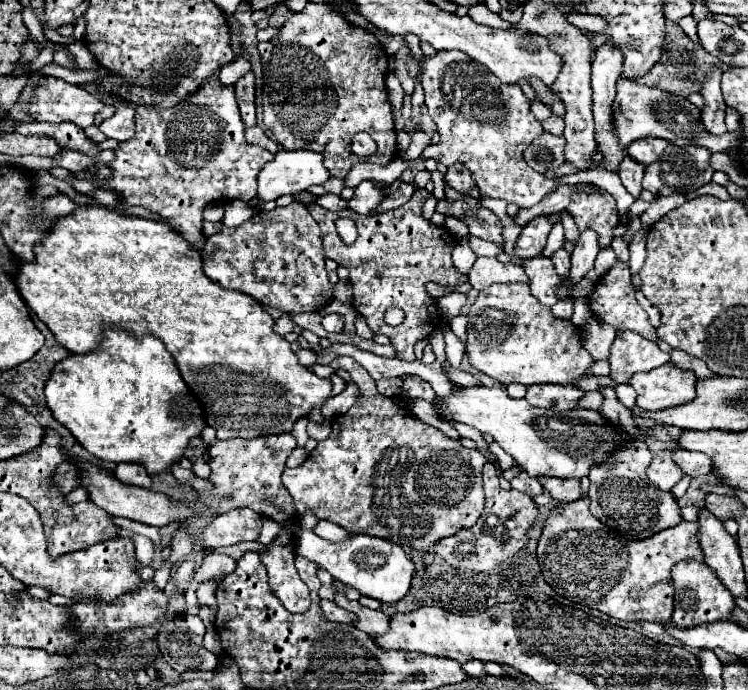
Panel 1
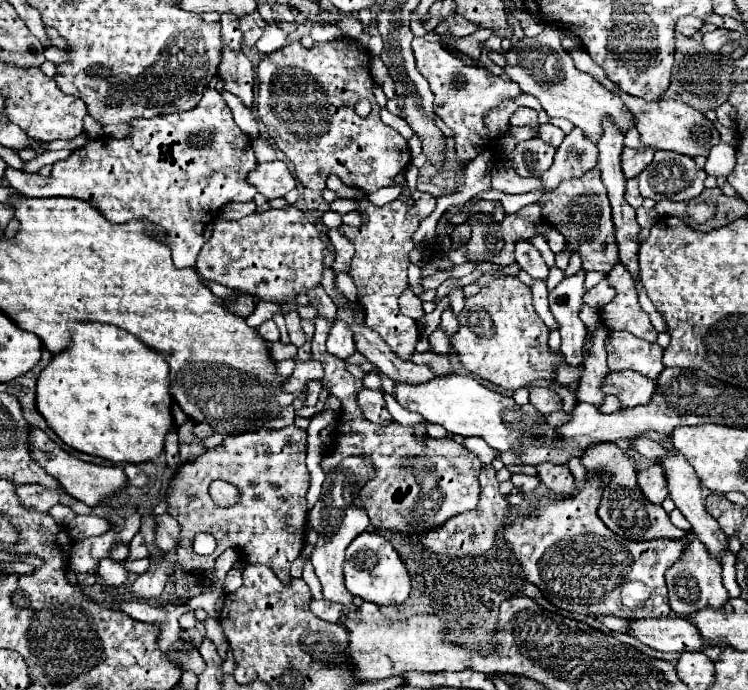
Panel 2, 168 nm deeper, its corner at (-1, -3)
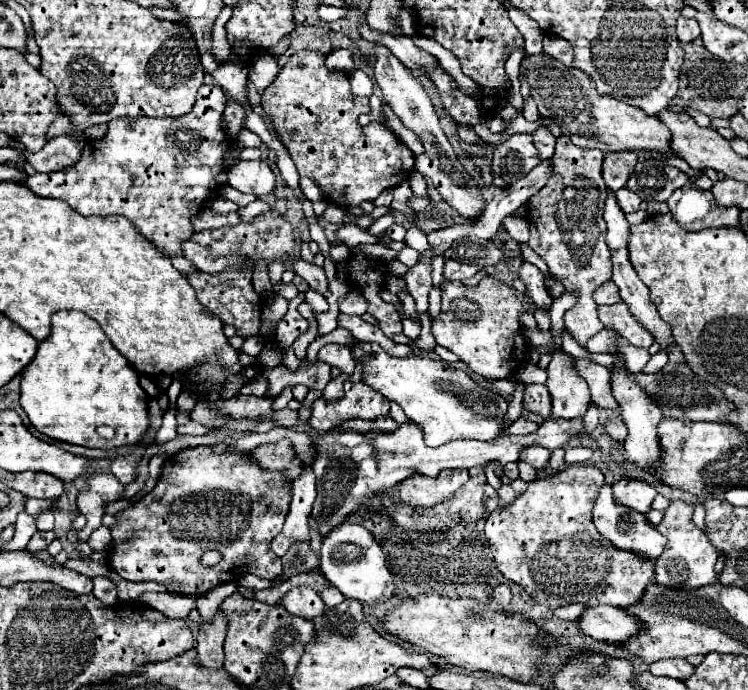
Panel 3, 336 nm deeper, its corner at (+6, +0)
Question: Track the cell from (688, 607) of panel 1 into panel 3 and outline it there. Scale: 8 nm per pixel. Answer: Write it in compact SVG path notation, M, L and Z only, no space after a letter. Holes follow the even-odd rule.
M671 501L671 505L665 509L665 515L661 523L657 525L657 531L667 537L667 545L661 553L661 557L655 561L655 581L661 585L675 585L675 587L689 587L697 589L709 583L715 583L715 563L719 559L719 551L711 545L705 531L701 531L693 523L693 507L683 501Z

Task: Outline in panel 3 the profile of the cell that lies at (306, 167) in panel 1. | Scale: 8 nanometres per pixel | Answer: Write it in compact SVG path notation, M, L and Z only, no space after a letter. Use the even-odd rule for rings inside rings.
M239 161L229 169L227 185L241 193L265 195L275 191L275 175L265 161Z

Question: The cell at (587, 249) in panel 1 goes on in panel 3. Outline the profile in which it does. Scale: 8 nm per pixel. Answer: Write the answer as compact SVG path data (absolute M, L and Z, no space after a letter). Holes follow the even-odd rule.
M557 351L547 367L545 383L553 401L551 417L567 421L581 419L591 405L587 383L575 373L575 369L571 369L571 359L573 359L571 355Z

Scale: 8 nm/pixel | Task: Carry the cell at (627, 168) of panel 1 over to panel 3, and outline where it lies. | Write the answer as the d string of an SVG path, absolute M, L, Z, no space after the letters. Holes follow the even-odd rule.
M619 189L619 191L615 191L615 199L617 199L617 203L619 203L619 207L625 211L625 215L629 215L629 213L633 213L633 211L637 211L639 209L639 205L641 205L641 199L639 199L639 195L635 195L633 191L629 191L629 189Z

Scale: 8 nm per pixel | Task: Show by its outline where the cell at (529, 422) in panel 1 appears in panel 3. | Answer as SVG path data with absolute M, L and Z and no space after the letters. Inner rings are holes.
M355 343L353 359L363 365L363 383L381 393L385 399L403 407L409 421L417 423L423 431L423 439L429 447L439 447L453 439L477 439L495 441L503 435L501 417L505 415L507 401L479 387L465 371L447 367L439 361L421 355L391 357L377 343Z

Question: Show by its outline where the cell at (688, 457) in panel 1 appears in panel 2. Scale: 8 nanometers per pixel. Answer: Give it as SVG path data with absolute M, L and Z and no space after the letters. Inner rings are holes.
M640 436L640 438L634 438L632 448L638 450L638 454L642 454L644 458L652 458L652 460L662 458L662 456L668 454L668 450L666 450L660 442L654 442L654 440L650 440L650 438L642 438L642 436Z

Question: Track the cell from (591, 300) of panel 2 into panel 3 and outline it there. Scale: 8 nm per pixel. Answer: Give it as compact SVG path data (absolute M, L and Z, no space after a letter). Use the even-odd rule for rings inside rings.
M607 281L603 283L597 291L595 291L595 301L599 305L613 305L619 301L619 291L617 291L617 285L613 281Z

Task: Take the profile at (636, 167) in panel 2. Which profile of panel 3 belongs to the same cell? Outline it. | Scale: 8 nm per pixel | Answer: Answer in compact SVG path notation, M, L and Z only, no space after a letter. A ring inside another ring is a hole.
M607 153L603 157L603 169L601 169L607 189L617 191L625 187L635 163L637 163L637 153Z

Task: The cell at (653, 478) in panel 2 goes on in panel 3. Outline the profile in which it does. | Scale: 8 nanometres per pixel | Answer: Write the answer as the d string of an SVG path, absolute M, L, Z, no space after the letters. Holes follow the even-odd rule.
M621 479L613 485L613 497L617 503L637 511L637 513L647 513L651 509L651 503L655 499L657 491L653 485L645 481L635 481L635 479Z

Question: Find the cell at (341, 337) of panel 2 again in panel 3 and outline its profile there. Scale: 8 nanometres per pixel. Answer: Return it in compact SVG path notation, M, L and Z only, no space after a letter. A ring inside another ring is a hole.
M333 343L333 345L321 347L317 353L317 359L321 363L327 363L329 367L337 367L347 377L351 377L351 373L355 371L355 361L351 361L351 349L343 345Z

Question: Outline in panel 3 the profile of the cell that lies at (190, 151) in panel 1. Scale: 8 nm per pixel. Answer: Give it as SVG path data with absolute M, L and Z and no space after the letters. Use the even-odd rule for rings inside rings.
M203 85L203 87L199 89L199 93L197 93L197 101L195 101L191 113L187 113L187 115L183 115L183 117L179 117L179 119L155 119L155 117L123 117L113 119L109 121L109 131L107 131L107 135L105 135L103 139L87 141L87 145L83 147L83 157L79 159L79 165L75 165L75 169L63 169L63 171L59 171L59 173L49 173L49 175L47 175L47 173L35 173L35 175L31 175L31 177L25 181L25 187L29 187L29 189L31 189L35 195L39 195L39 197L63 199L65 203L69 203L69 205L71 205L75 211L79 211L81 215L99 215L99 217L107 217L107 215L113 215L113 213L123 215L123 217L127 217L129 221L135 223L135 227L139 229L139 233L141 233L149 243L153 243L153 245L159 249L159 253L163 253L163 255L173 255L173 253L181 255L179 245L183 245L183 241L187 241L187 237L191 237L191 217L193 217L195 213L199 213L199 211L205 207L205 203L209 201L211 193L215 193L215 191L219 189L219 187L215 185L215 175L223 171L221 163L223 163L225 153L229 151L229 145L231 145L231 139L227 137L227 133L225 133L223 127L221 127L221 117L223 117L225 107L227 107L227 97L225 97L223 89L221 89L219 85Z

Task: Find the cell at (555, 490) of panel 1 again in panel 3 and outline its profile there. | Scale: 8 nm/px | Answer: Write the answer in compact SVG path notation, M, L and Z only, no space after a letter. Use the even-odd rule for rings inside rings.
M529 445L519 453L519 461L525 461L529 465L533 465L535 469L545 469L549 463L549 455L551 451L547 451L541 445Z

